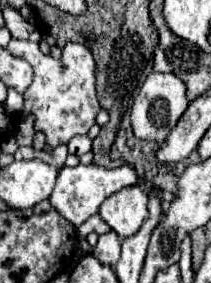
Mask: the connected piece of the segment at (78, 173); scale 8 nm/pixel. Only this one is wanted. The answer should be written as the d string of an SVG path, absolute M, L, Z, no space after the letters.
M79 164L75 168L63 166L61 172L59 172L59 176L57 176L57 184L53 188L53 194L49 196L49 202L73 226L81 226L87 218L91 218L93 214L97 214L101 202L107 196L119 192L125 186L135 186L135 184L143 184L143 178L135 172L135 168L131 168L127 164L123 164L119 168L111 168L111 170L101 168L97 164L89 164L89 166Z

